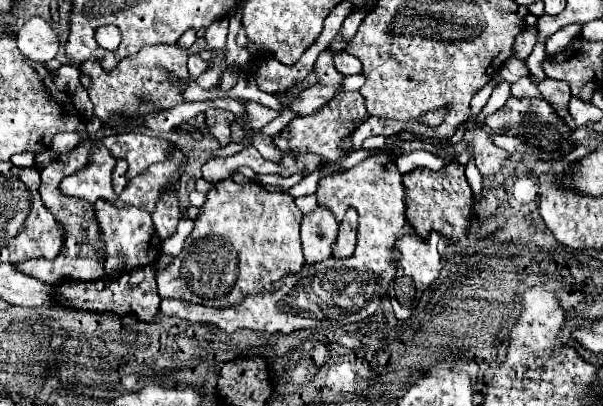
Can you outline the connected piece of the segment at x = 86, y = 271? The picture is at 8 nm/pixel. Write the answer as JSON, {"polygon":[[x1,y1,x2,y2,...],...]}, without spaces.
{"polygon":[[87,141,85,145,73,149,71,153,59,155,49,167,41,169,41,199,45,203,45,207,55,215,55,219,63,225,63,229,67,231,67,241,65,247,61,249,59,257,53,261,47,259,33,259,33,261,25,261,21,265,17,265,25,275,31,275,39,281,45,283,59,283,59,281,95,281,95,279,105,279,105,271,101,265,101,257,103,257,103,243,101,243,101,235,99,235,99,227,97,221,93,217,93,205,89,205,89,201,77,201,75,197,65,197,63,193,59,193,57,185,61,181,61,177,67,177,69,173,81,169,87,165,89,161,89,145,91,141]]}

